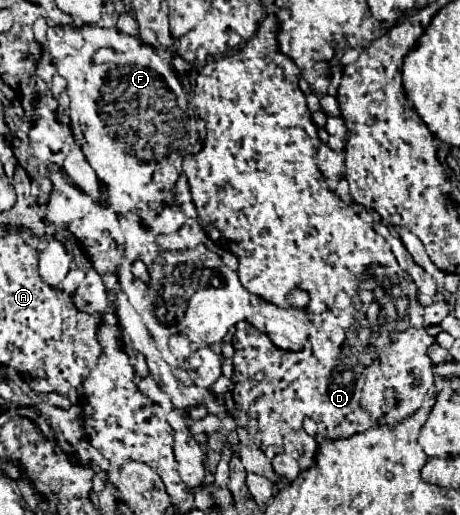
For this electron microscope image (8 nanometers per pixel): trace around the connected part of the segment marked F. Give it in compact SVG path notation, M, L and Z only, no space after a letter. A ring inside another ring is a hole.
M49 25L45 49L57 73L65 79L73 141L105 185L107 203L115 213L133 217L149 227L167 205L165 185L173 185L181 173L181 141L189 141L193 125L189 95L183 91L181 81L151 47L131 35L121 35L115 27L85 25L73 29ZM99 47L119 51L121 63L117 67L91 63Z

